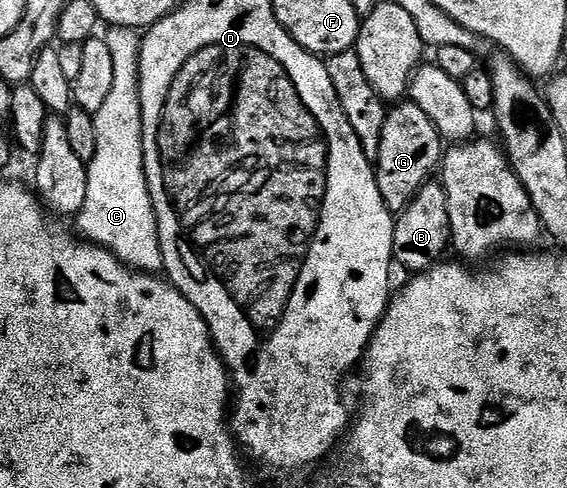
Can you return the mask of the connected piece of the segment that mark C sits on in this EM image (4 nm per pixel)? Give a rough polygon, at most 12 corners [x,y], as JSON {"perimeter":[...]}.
{"perimeter":[[107,27],[112,90],[81,239],[135,272],[163,271],[144,170],[142,36]]}

